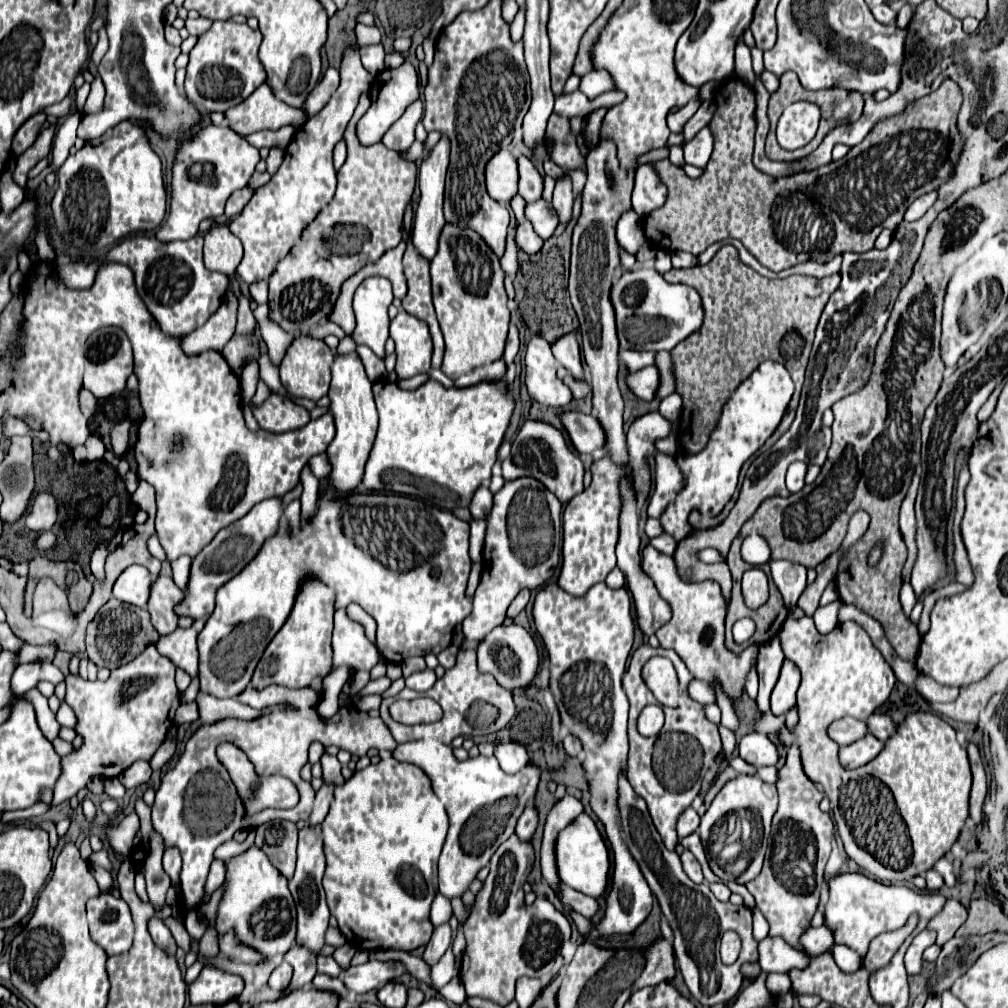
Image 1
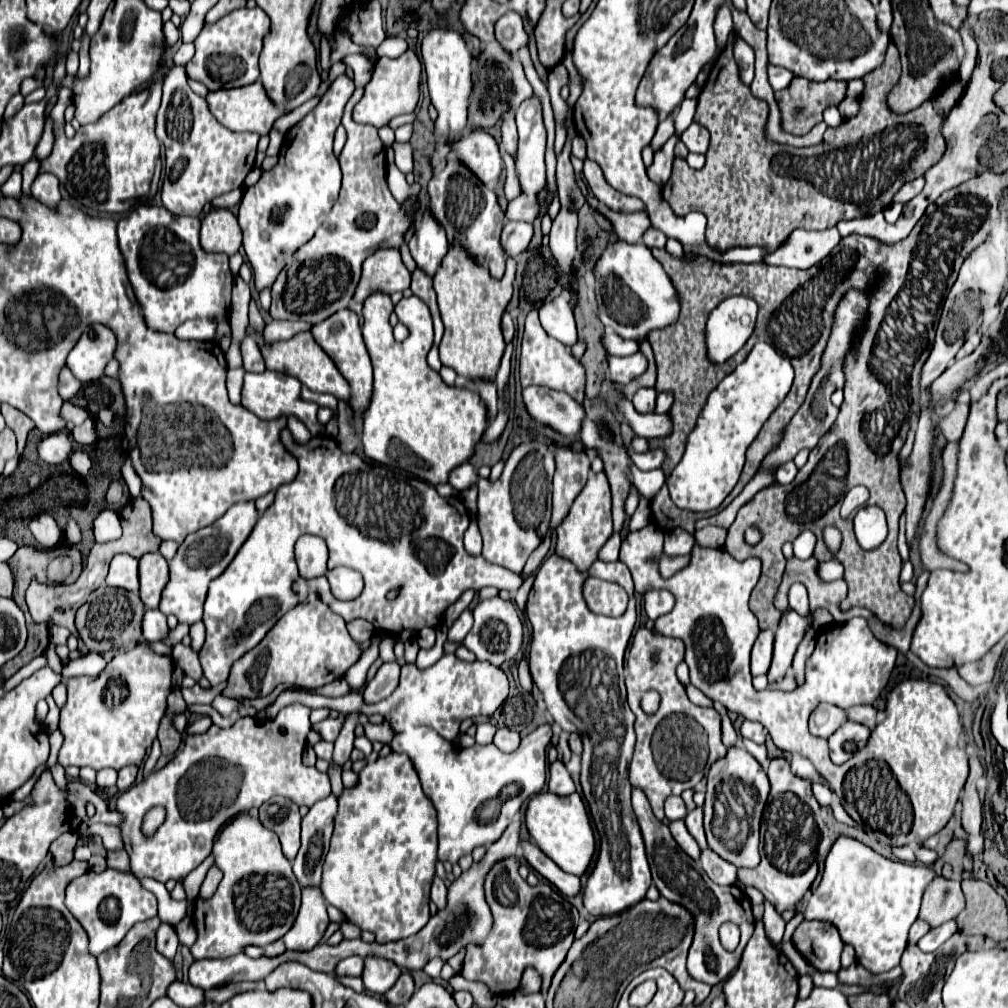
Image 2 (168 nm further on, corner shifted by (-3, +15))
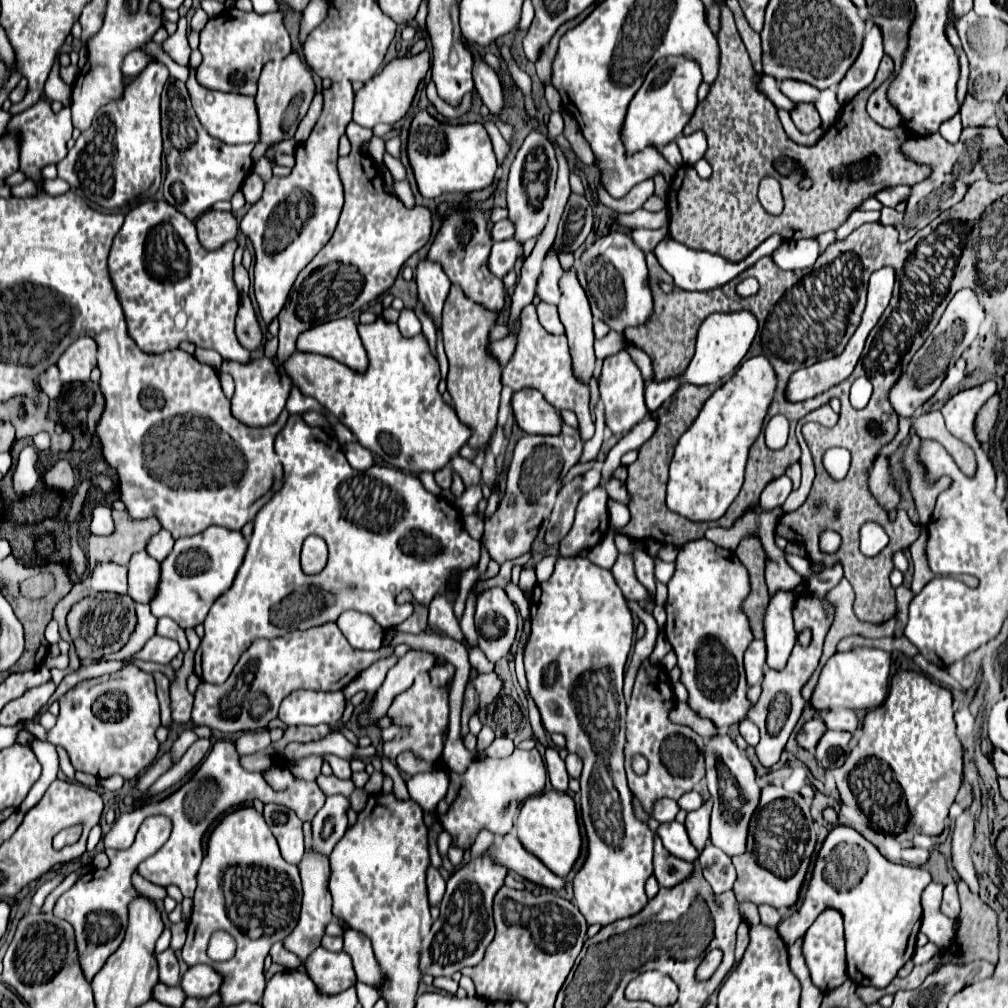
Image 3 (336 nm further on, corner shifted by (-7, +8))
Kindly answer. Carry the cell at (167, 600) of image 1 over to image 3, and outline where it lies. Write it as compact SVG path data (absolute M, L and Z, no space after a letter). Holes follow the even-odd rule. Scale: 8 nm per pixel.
M139 552L131 558L127 568L129 568L129 596L139 604L149 604L155 598L161 580L161 564L147 552Z

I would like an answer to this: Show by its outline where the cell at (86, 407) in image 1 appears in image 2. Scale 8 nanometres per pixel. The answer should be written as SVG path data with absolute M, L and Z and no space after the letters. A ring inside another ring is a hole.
M63 367L61 373L59 373L59 385L57 387L59 387L59 395L67 401L67 399L71 399L71 397L77 395L77 391L81 389L81 381L77 381L71 375L71 371L67 367Z

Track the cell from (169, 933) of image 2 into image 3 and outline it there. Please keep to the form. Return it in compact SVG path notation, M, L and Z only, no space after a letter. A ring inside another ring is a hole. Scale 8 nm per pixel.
M171 948L163 950L157 956L157 962L159 962L159 980L167 986L177 986L181 972L179 972L179 962L177 962L175 952Z

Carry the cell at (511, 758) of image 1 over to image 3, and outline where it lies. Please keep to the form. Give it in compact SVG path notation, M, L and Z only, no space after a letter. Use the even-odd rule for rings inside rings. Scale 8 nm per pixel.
M501 736L501 738L495 738L493 744L483 752L485 756L491 756L491 758L507 758L511 756L515 750L515 744L511 738L507 736Z

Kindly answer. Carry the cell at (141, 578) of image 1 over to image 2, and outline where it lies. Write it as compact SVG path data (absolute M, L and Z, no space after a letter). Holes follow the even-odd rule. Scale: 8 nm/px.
M115 555L111 559L109 573L105 577L105 583L109 587L121 587L127 591L139 591L139 575L137 575L139 559L131 555Z

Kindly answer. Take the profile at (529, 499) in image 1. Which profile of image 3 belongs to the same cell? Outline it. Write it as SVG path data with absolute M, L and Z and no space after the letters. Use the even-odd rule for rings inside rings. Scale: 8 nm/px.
M563 426L559 436L529 436L525 434L513 452L513 460L507 472L507 490L503 500L507 506L501 510L501 504L493 516L493 520L485 522L485 538L483 546L489 552L491 560L503 564L507 560L515 560L527 552L539 534L539 526L549 518L551 508L555 504L555 496L559 490L559 482L571 470L583 454L583 442L575 428Z

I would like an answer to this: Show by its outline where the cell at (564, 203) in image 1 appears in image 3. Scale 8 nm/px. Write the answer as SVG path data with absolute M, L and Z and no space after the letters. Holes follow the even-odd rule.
M563 270L563 276L559 278L559 290L561 290L561 300L559 300L559 316L561 322L565 326L565 334L569 340L569 350L571 350L571 358L573 358L573 368L575 374L583 380L589 382L591 374L593 374L593 364L595 364L595 354L593 354L593 324L591 324L591 308L589 308L589 300L587 294L583 290L583 286L577 280L577 270Z

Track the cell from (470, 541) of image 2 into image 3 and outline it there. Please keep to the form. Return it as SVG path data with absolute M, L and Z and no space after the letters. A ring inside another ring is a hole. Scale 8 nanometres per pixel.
M465 516L463 524L465 524L471 538L475 538L475 540L483 538L483 520L479 516Z

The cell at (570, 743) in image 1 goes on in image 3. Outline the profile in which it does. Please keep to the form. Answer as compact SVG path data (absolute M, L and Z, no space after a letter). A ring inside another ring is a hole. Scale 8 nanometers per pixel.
M567 754L567 758L565 758L565 764L567 764L567 772L569 772L569 776L573 776L573 778L579 778L579 774L581 774L581 768L583 768L583 762L581 762L581 758L579 758L577 754Z

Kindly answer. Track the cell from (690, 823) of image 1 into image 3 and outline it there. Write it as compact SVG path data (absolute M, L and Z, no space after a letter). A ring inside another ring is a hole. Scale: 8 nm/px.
M663 798L663 800L659 800L659 804L655 804L653 818L659 820L661 824L663 824L663 822L673 822L679 810L681 810L681 808L679 808L679 804L677 804L675 800L671 800L671 798Z

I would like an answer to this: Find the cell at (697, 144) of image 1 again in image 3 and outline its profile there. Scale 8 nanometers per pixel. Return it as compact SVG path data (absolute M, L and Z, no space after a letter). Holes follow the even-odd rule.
M697 130L689 136L679 136L677 144L681 148L683 162L689 166L693 166L697 160L701 160L707 152L707 136L701 130Z

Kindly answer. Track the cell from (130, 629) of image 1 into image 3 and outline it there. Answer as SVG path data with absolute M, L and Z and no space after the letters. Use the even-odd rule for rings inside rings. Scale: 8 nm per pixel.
M93 592L91 596L83 598L71 608L67 616L67 626L81 660L101 658L101 656L119 652L127 644L127 640L131 638L137 626L135 602L131 600L131 596L119 596L111 592Z

